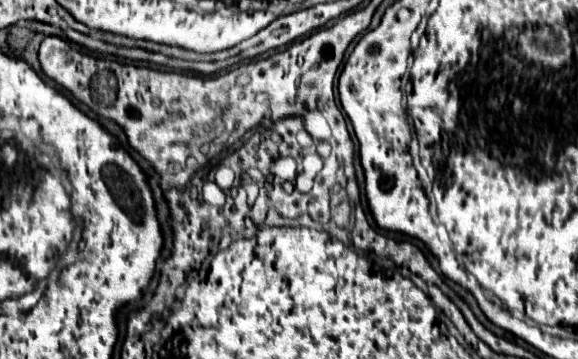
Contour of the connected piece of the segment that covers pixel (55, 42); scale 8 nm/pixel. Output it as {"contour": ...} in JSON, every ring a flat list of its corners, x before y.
{"contour":[[60,36,44,38,38,56,46,76,56,80,66,90,70,90,76,100,84,102,86,106,92,106,88,82,92,80,92,74,100,70,100,60,96,56,74,50]]}

